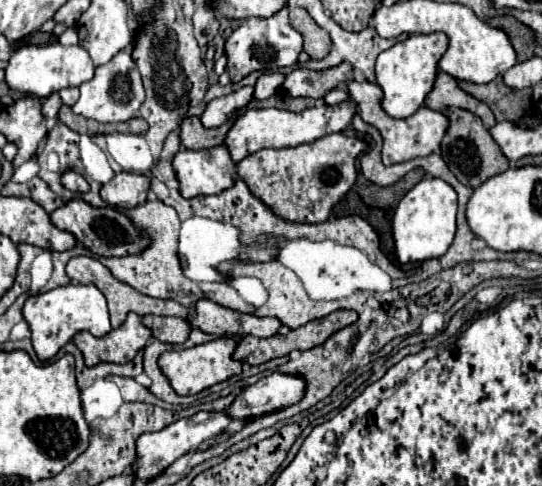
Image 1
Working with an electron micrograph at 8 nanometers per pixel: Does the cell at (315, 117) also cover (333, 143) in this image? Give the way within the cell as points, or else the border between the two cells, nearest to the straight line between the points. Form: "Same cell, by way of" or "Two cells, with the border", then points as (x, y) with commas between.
Two cells, with the border (270, 148), (296, 147), (303, 143), (312, 143), (317, 139), (321, 139), (321, 137), (325, 137), (325, 135), (329, 135), (329, 133), (345, 132)

